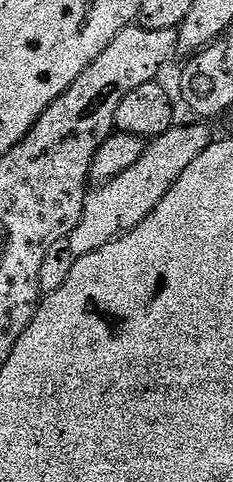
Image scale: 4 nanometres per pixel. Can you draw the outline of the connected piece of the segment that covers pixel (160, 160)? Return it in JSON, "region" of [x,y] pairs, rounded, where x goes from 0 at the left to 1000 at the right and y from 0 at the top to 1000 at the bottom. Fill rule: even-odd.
{"region":[[[764,257],[755,263],[721,268],[700,280],[652,286],[627,299],[622,317],[597,330],[597,338],[545,346],[545,355],[528,355],[528,363],[494,363],[494,371],[476,371],[399,396],[416,400],[386,398],[369,407],[356,446],[330,469],[296,481],[288,494],[305,504],[305,521],[322,521],[330,535],[373,529],[391,521],[425,521],[425,512],[476,504],[498,492],[558,483],[567,475],[597,471],[597,463],[614,463],[614,454],[631,454],[631,446],[648,446],[648,438],[665,438],[665,429],[682,429],[682,419],[700,413],[700,405],[717,405],[717,396],[734,396],[751,371],[768,371],[768,363],[785,363],[785,355],[803,355],[803,346],[820,346],[820,338],[837,338],[837,330],[854,330],[854,322],[871,322],[871,313],[888,313],[888,305],[910,301],[923,290],[923,278],[880,261],[893,257],[828,257],[845,259]]]}

